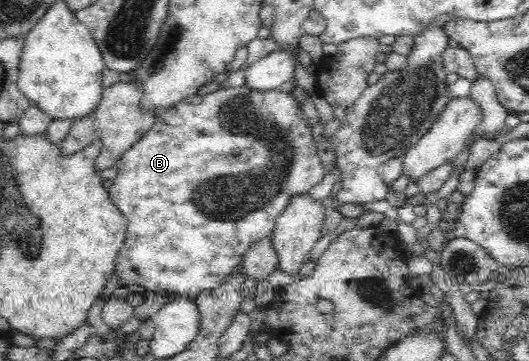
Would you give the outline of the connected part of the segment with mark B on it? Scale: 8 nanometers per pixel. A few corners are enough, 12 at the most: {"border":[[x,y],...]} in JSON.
{"border":[[192,94],[108,189],[116,259],[195,301],[326,171],[294,95]]}

